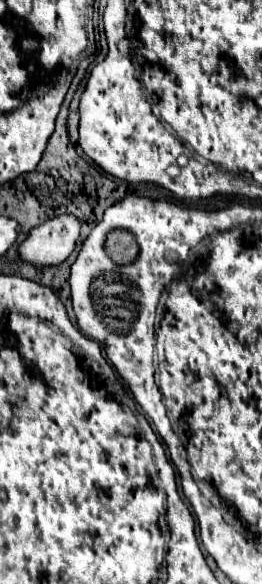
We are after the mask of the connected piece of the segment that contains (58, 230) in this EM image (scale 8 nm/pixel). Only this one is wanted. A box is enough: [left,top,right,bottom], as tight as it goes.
[18,214,80,264]

